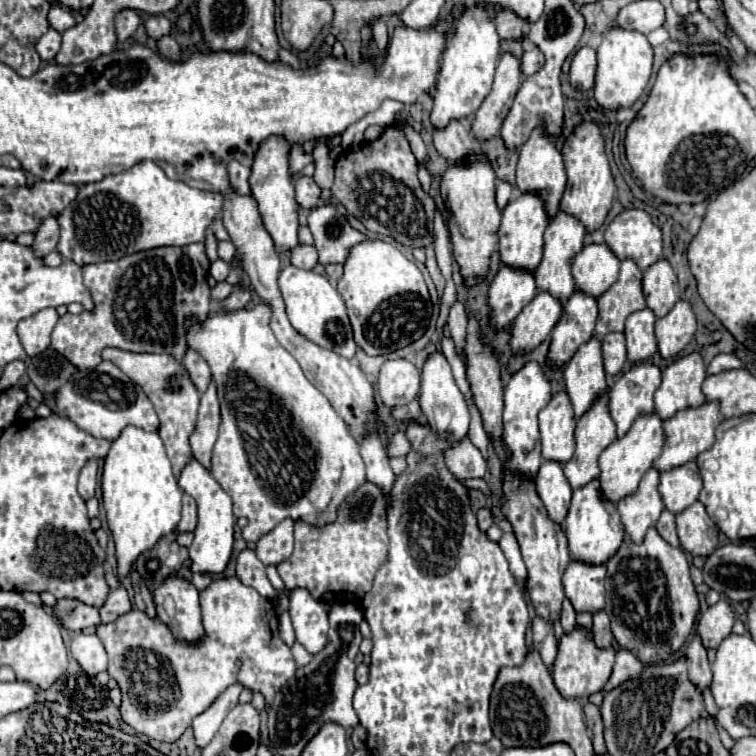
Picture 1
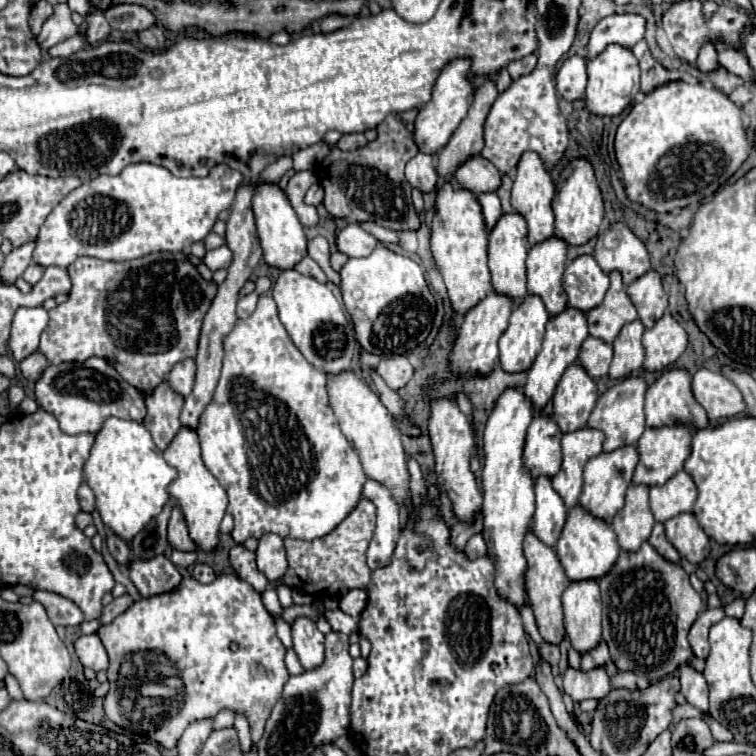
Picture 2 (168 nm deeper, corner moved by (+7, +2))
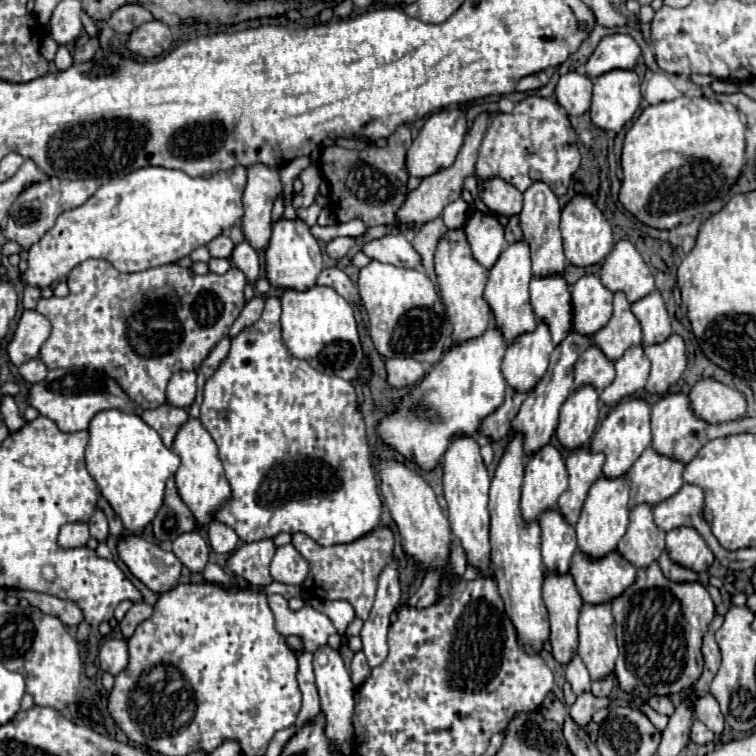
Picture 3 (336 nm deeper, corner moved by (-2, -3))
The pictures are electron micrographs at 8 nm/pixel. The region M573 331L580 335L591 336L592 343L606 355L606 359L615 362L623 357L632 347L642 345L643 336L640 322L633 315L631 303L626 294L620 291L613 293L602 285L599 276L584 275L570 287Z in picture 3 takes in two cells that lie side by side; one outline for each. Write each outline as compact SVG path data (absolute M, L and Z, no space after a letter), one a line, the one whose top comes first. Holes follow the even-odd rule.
M584 275L570 287L570 293L573 310L573 331L580 335L593 337L611 319L613 313L612 291L602 285L599 276Z
M613 293L613 313L603 329L592 337L592 343L606 355L606 359L615 362L632 347L642 345L643 336L640 322L633 315L631 303L626 294Z

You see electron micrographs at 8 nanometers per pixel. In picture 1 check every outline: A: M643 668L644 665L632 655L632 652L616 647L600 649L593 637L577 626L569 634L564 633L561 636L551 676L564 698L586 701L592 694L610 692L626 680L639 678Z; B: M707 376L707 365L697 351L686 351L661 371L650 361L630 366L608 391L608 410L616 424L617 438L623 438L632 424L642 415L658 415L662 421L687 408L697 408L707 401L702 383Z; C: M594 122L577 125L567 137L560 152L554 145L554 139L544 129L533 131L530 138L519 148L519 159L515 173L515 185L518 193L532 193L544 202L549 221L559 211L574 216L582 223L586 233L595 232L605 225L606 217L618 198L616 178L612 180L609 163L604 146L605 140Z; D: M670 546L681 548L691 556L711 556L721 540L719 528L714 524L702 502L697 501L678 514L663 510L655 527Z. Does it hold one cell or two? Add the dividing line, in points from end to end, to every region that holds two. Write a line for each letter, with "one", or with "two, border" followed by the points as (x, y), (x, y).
A: two, border (616, 648), (611, 673), (603, 686), (603, 692)
B: two, border (661, 371), (660, 383), (653, 393), (652, 399), (655, 412)
C: two, border (561, 152), (566, 182), (559, 201), (559, 210)
D: two, border (675, 514), (674, 520), (679, 546)

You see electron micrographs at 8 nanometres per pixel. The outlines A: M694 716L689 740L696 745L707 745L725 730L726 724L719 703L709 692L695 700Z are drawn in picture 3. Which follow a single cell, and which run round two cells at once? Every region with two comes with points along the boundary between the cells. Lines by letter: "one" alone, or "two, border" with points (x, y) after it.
A: two, border (695, 719), (701, 720), (716, 737)

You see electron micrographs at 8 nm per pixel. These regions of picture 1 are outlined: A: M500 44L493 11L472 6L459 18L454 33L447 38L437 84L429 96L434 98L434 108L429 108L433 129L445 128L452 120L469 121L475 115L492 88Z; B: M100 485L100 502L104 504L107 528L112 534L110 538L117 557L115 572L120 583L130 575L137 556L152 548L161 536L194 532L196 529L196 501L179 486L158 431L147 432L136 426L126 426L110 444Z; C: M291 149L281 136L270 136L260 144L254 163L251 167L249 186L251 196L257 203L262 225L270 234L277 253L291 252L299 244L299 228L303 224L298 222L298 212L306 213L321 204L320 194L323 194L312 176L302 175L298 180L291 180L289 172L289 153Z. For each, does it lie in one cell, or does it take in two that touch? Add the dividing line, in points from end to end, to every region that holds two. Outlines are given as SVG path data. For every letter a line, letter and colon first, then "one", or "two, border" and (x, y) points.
A: one
B: two, border (184, 492), (181, 498), (181, 510), (176, 531)
C: two, border (293, 181), (294, 198), (300, 210)

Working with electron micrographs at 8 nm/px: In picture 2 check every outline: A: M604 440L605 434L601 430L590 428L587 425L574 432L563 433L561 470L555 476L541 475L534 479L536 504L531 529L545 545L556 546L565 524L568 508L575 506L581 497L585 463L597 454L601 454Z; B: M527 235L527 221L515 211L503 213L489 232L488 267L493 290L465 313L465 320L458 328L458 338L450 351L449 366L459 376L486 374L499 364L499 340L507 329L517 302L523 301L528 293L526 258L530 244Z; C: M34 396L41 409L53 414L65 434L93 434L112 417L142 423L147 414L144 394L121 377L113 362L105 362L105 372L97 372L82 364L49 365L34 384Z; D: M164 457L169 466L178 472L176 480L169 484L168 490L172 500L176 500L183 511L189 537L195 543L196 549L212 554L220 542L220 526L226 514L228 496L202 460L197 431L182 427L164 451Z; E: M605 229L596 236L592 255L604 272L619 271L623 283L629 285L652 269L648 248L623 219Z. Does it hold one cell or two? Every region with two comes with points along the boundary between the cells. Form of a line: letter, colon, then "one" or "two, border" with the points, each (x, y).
A: two, border (551, 477), (552, 487), (558, 493), (567, 509)
B: two, border (493, 290), (508, 295), (516, 302)
C: one
D: one
E: one

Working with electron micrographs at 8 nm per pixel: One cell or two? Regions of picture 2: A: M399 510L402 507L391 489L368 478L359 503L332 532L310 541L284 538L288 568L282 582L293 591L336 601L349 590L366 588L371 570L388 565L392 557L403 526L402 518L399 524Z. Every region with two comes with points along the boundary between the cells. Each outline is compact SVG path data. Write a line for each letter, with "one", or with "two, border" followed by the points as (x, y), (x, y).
A: two, border (362, 495), (375, 509), (375, 525), (365, 553), (365, 561), (370, 570)

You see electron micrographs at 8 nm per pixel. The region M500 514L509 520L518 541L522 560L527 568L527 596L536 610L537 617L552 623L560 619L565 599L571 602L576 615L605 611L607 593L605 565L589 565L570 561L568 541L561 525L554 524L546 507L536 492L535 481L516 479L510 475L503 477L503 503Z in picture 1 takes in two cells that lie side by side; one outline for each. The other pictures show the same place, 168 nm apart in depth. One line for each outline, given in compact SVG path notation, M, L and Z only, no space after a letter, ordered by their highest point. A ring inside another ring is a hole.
M510 475L503 477L503 503L500 514L509 520L518 541L522 560L527 568L527 596L536 610L537 617L552 623L560 619L565 601L562 579L570 564L568 541L561 525L554 524L546 507L536 492L535 481L516 479Z
M570 561L563 576L562 583L565 599L571 602L576 615L605 611L607 593L605 565L589 565L578 561Z

